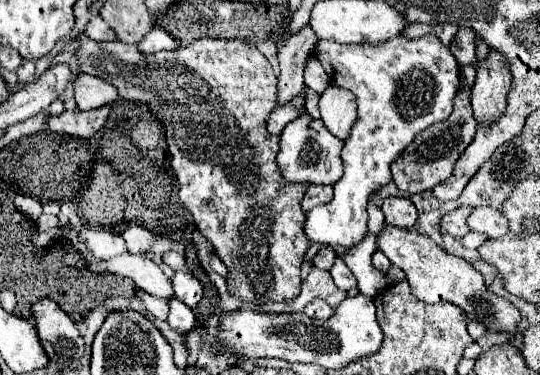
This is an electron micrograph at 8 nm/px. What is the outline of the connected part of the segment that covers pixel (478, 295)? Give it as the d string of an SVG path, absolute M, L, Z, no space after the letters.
M384 226L382 234L378 236L378 248L390 258L394 266L404 270L412 294L422 302L456 304L466 314L468 320L484 324L490 332L508 332L510 336L516 334L516 326L520 322L520 310L506 298L490 292L488 286L484 284L484 276L464 258L448 254L426 236L420 236L412 230L400 230L390 226Z

